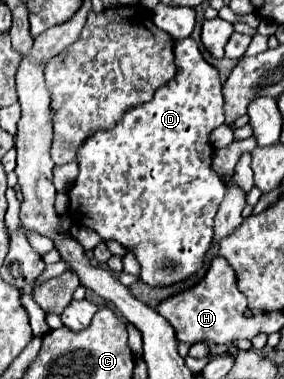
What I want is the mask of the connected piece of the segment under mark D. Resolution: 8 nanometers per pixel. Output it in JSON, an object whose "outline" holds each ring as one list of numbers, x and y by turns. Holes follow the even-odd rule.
{"outline":[[183,38,175,42,175,64,177,66,177,74,171,82,163,84,161,88,155,90,155,96,145,102,145,104,139,104,139,106,133,106,129,108,123,118,119,120,119,124,111,130,97,130,93,136,89,136,87,140,81,142,79,150,77,150,77,162,79,162,79,176,77,180,73,182,73,186,67,190,67,196,69,196,69,210,71,210,71,216,75,220,77,226,83,226,83,228,91,228,95,230,103,240,117,240,119,244,123,244,127,250,131,250,137,258,137,262,141,264,141,280,149,286,171,286,171,284,177,284,177,282,183,282,187,278,191,278,193,274,197,274,201,268,203,268,203,260,205,260,205,254,211,246,211,234,213,234,213,218,219,210,219,204,223,202,223,196,225,196,225,182,219,178,219,174,213,170,213,146,209,142,209,134,221,126,225,122,225,110,223,110,223,94,221,94,221,78,219,78,219,72,207,64,199,52,199,46,193,38],[123,150,129,154,131,160,135,162,123,162]]}

